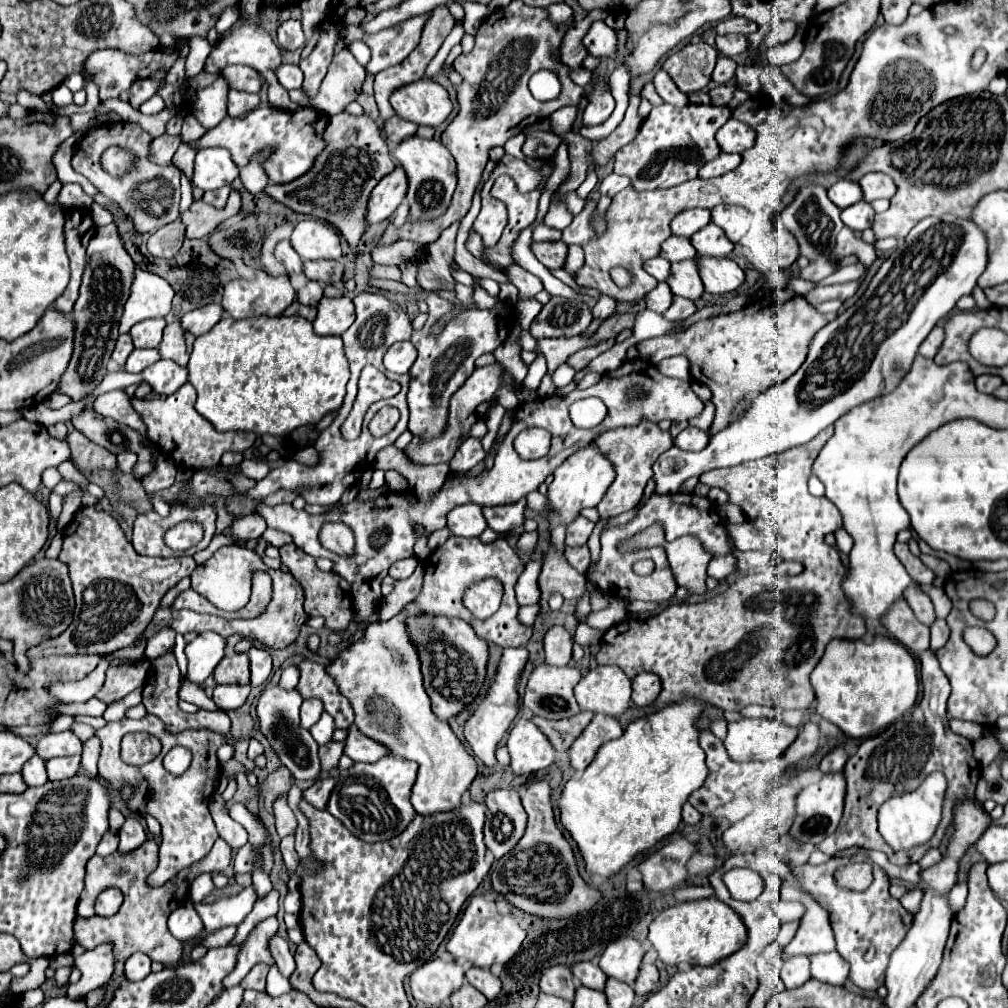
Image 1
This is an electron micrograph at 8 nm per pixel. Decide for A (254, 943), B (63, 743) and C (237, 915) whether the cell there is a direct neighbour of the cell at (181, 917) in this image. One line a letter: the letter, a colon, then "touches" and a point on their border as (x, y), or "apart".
A: apart
B: apart
C: touches (200, 917)

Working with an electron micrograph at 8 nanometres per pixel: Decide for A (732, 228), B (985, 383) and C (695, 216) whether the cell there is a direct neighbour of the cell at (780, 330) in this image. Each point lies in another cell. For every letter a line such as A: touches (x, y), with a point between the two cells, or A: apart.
A: apart
B: apart
C: apart

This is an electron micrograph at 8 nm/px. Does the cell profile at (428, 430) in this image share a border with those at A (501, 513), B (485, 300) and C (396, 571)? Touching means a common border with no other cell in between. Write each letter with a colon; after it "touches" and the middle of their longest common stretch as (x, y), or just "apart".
A: apart
B: touches (486, 308)
C: apart

